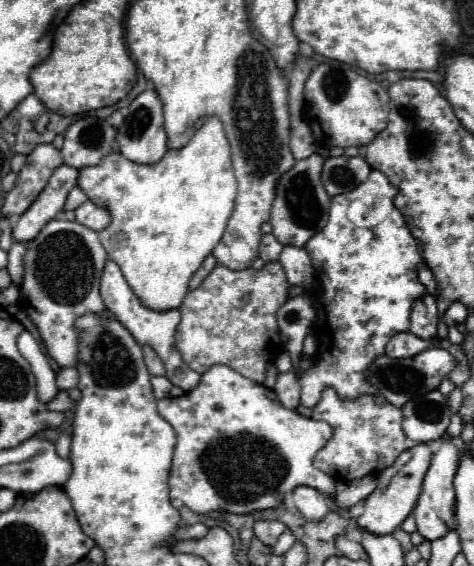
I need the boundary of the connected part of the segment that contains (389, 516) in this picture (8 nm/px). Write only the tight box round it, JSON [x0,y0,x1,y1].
[357,444,431,536]

